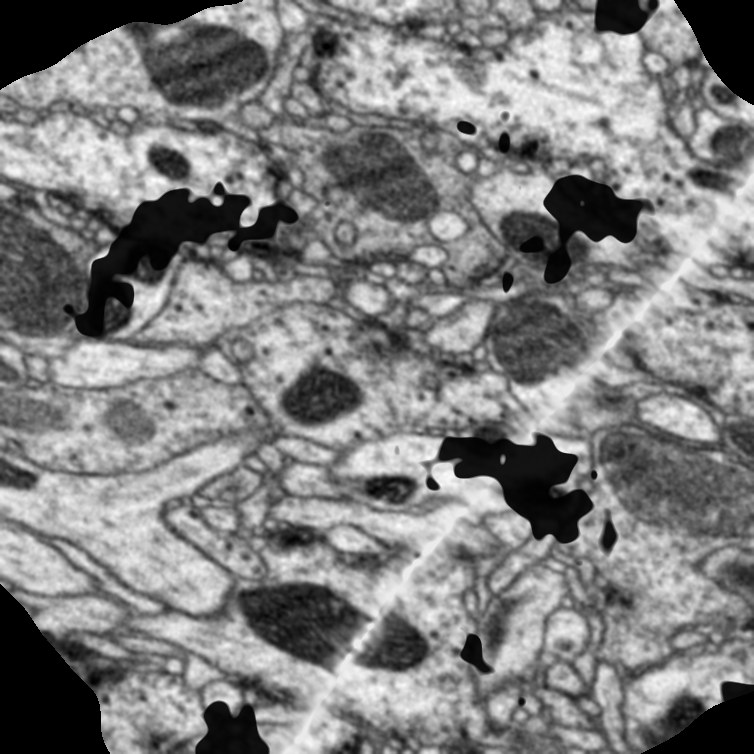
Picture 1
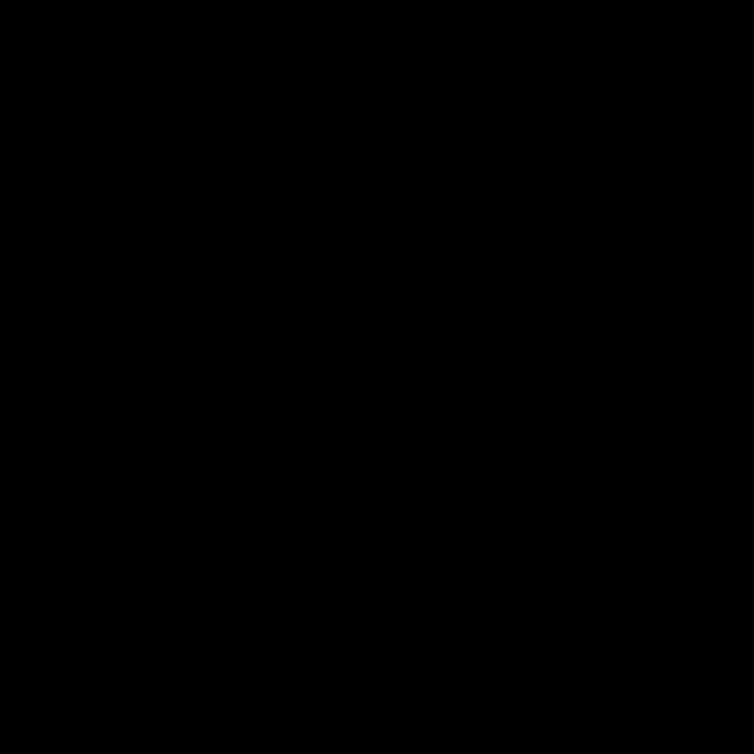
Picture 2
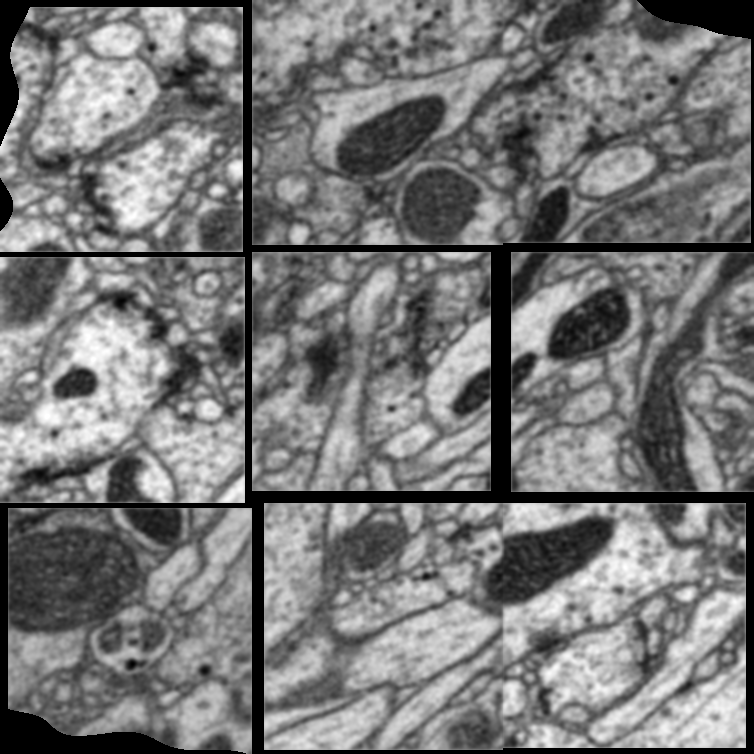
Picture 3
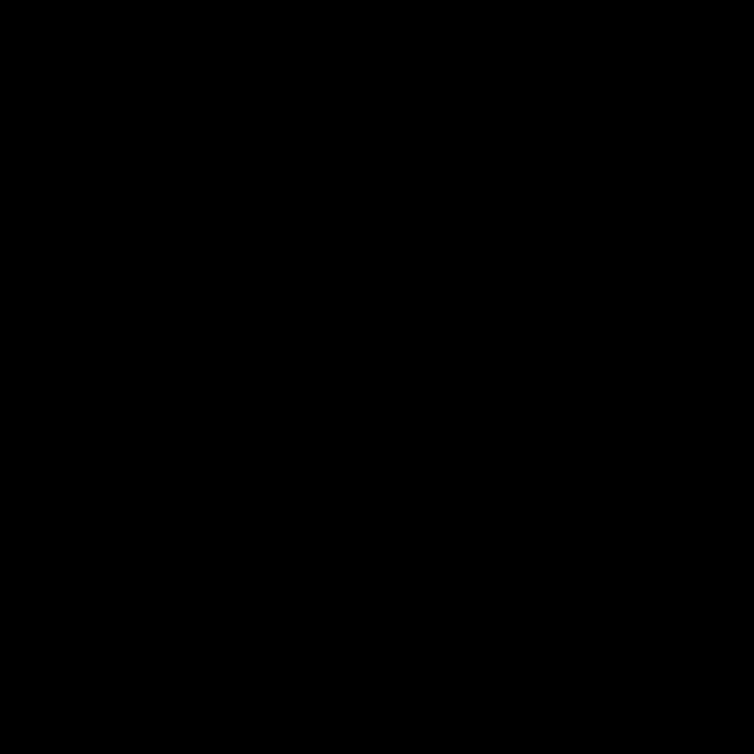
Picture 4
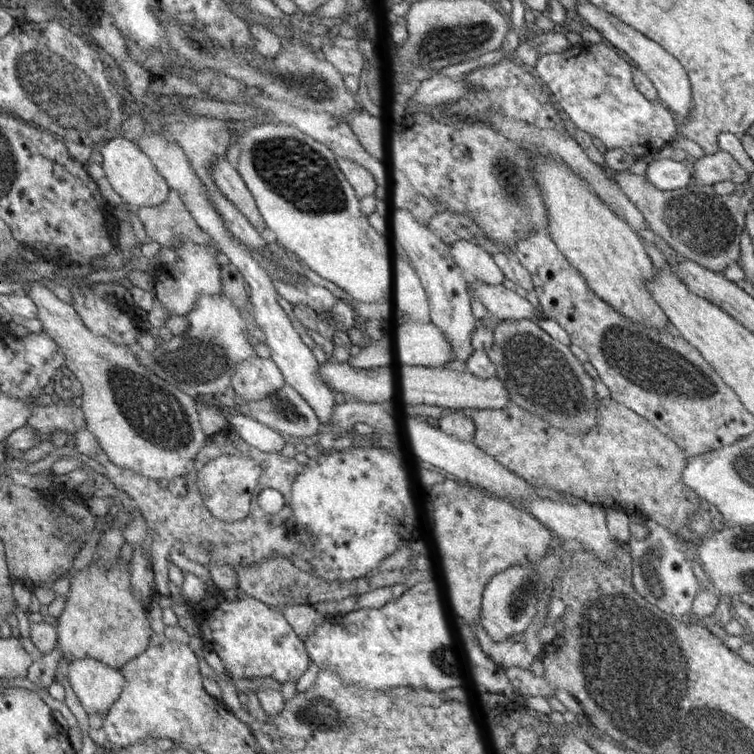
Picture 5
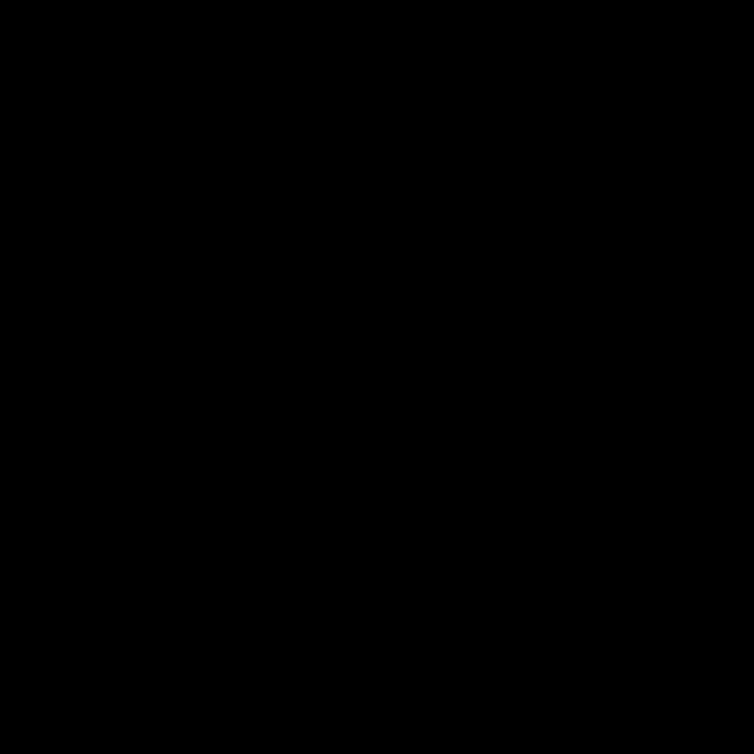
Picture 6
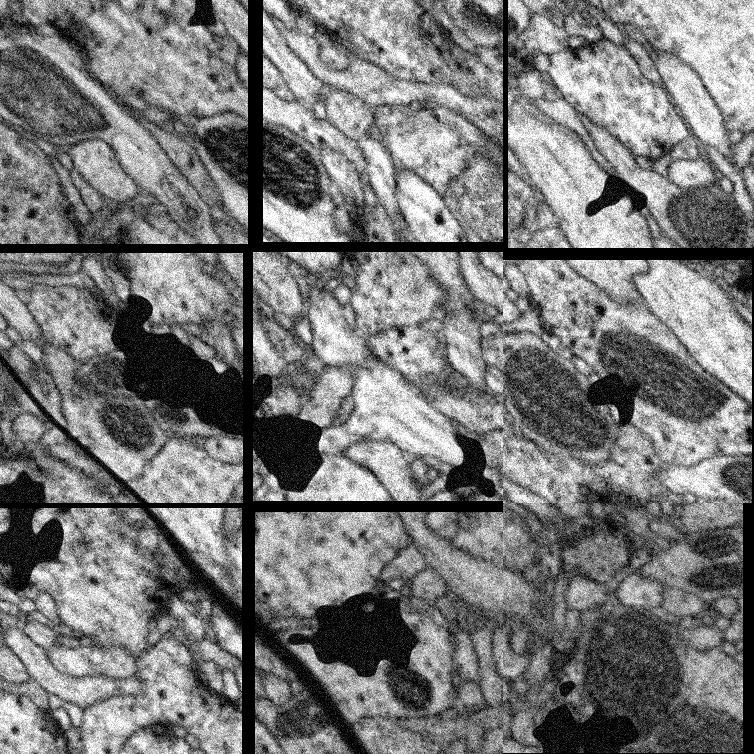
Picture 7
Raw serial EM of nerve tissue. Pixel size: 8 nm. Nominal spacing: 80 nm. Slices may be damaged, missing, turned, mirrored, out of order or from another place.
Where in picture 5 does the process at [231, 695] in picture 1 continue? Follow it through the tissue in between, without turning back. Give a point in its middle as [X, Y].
[669, 174]

